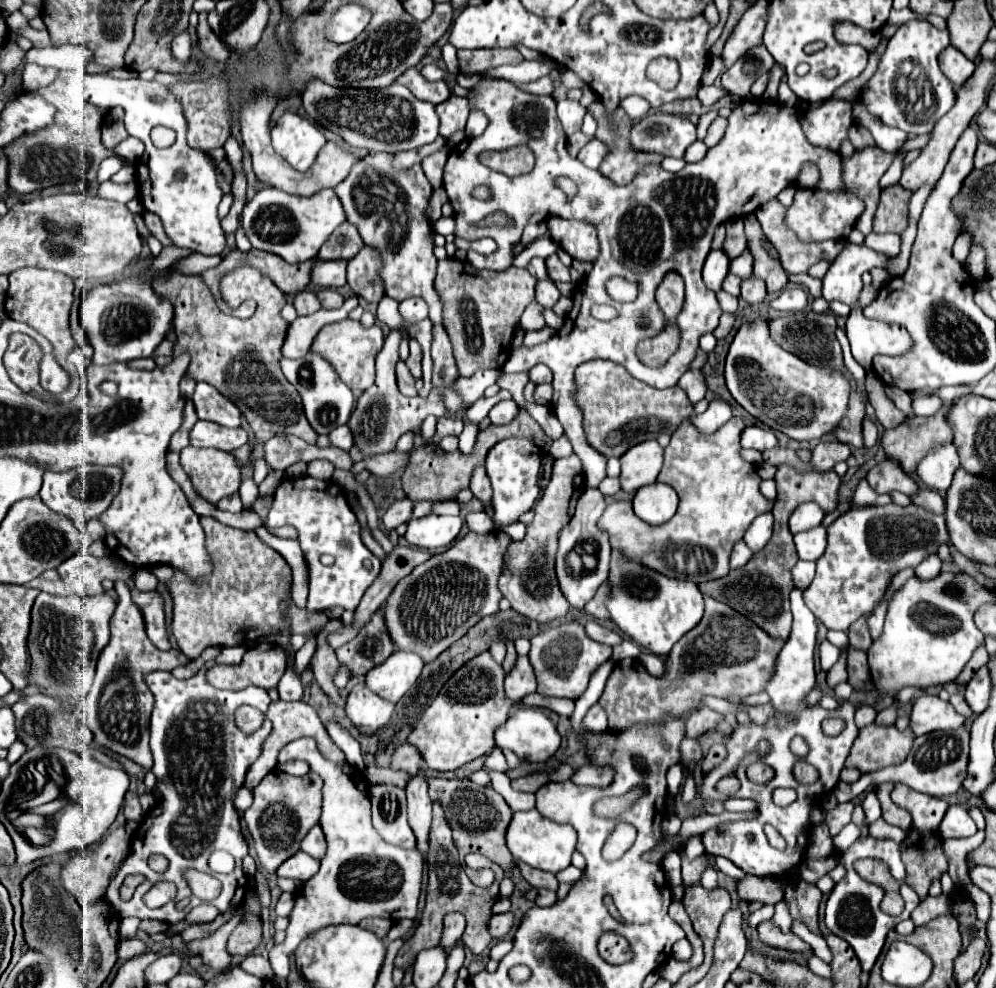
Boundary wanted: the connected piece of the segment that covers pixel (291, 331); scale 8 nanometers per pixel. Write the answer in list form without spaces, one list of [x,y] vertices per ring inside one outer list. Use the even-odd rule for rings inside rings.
[[[354,295],[346,299],[340,309],[334,309],[334,311],[320,309],[320,311],[316,311],[310,317],[298,317],[288,327],[288,337],[284,341],[282,355],[288,357],[288,359],[300,359],[300,357],[304,357],[308,353],[310,343],[314,341],[316,333],[322,329],[322,325],[334,323],[334,321],[344,321],[348,317],[348,313],[358,305],[358,297]]]

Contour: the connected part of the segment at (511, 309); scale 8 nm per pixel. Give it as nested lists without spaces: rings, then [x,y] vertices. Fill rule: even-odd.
[[[446,257],[438,261],[438,275],[436,275],[436,289],[442,297],[444,305],[444,329],[450,335],[452,347],[454,347],[454,359],[458,363],[458,371],[462,377],[472,377],[478,369],[502,369],[504,361],[510,355],[512,339],[514,339],[514,327],[520,321],[520,315],[530,303],[536,303],[534,297],[536,279],[528,273],[524,267],[510,267],[506,271],[478,271],[468,267],[464,261],[456,261],[452,257]],[[490,317],[500,325],[502,329],[490,329]]]

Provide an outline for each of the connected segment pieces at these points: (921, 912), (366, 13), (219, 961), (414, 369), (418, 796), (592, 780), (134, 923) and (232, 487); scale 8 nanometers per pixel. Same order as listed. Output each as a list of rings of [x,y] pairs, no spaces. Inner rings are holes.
[[[946,895],[926,897],[926,899],[916,907],[916,911],[912,913],[912,921],[914,921],[914,925],[928,923],[934,915],[938,917],[938,911],[950,911],[950,909],[948,909],[948,897],[946,897]]]
[[[346,3],[338,7],[332,19],[328,21],[326,37],[338,45],[354,41],[364,31],[364,27],[370,23],[371,18],[370,9],[358,3]]]
[[[232,917],[228,919],[218,931],[214,931],[210,937],[206,939],[196,939],[192,943],[188,943],[188,949],[196,955],[200,955],[204,959],[204,963],[212,969],[226,969],[230,965],[230,955],[226,951],[226,941],[230,937],[230,933],[234,931],[234,927],[242,921],[242,917]]]
[[[410,339],[410,357],[408,357],[408,369],[410,373],[418,379],[422,375],[422,367],[420,367],[420,361],[422,361],[422,349],[420,349],[420,343],[416,339]]]
[[[420,769],[406,785],[408,795],[408,821],[418,839],[418,851],[426,857],[428,829],[432,821],[432,799],[428,797],[426,773]]]
[[[584,765],[584,767],[578,767],[570,779],[574,783],[578,783],[578,785],[598,785],[598,787],[606,787],[612,781],[612,769]]]
[[[126,917],[126,919],[122,919],[120,921],[120,937],[124,939],[126,935],[136,933],[138,931],[138,923],[140,923],[138,917]]]
[[[184,447],[180,453],[180,465],[190,477],[198,495],[210,503],[234,495],[242,481],[242,469],[232,453],[218,449],[194,449]]]

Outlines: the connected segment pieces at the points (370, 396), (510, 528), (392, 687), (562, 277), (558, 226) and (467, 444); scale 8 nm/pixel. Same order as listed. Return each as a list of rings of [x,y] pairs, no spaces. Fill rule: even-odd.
[[[402,327],[402,329],[392,329],[384,341],[384,347],[382,351],[378,353],[376,357],[376,383],[366,389],[358,403],[356,403],[356,409],[352,411],[350,415],[350,429],[354,433],[354,443],[356,447],[360,447],[360,451],[364,455],[372,455],[372,453],[388,453],[388,451],[394,451],[394,445],[396,441],[408,433],[410,429],[418,427],[428,415],[436,415],[438,419],[446,415],[446,407],[442,403],[442,395],[438,389],[432,389],[430,395],[428,395],[428,401],[424,401],[422,397],[404,397],[400,391],[398,391],[398,385],[396,385],[396,375],[394,375],[394,367],[398,363],[398,345],[402,341],[402,337],[408,337],[408,331]]]
[[[494,523],[494,529],[496,529],[496,531],[502,531],[502,533],[506,533],[506,535],[510,535],[512,539],[522,539],[524,533],[526,533],[524,523],[510,523],[510,525]]]
[[[394,651],[382,665],[366,673],[366,685],[384,699],[398,703],[422,673],[422,657],[408,651]]]
[[[556,253],[546,259],[546,267],[548,267],[548,275],[550,275],[550,279],[552,279],[554,283],[556,283],[556,281],[570,281],[570,267],[566,267],[566,265],[558,259]]]
[[[552,217],[548,219],[548,231],[552,239],[572,257],[582,261],[594,261],[598,257],[598,239],[592,225]]]
[[[464,419],[464,431],[460,433],[460,453],[472,455],[474,445],[476,445],[476,435],[478,435],[478,425],[472,425]]]

